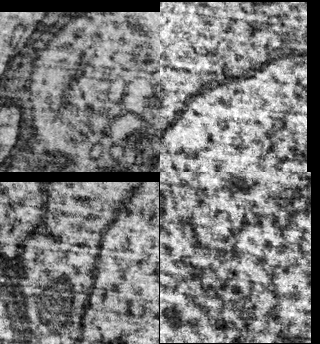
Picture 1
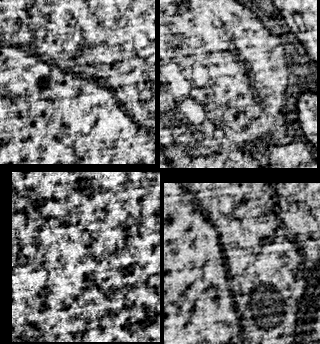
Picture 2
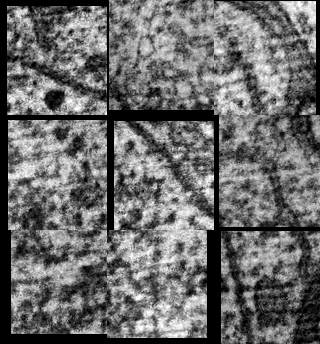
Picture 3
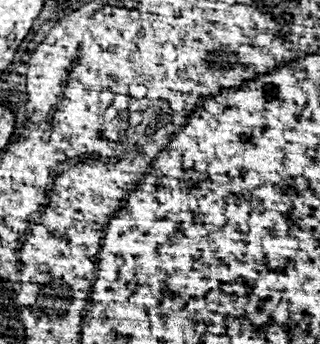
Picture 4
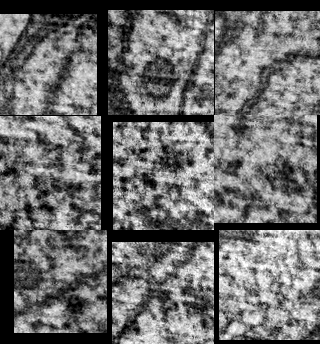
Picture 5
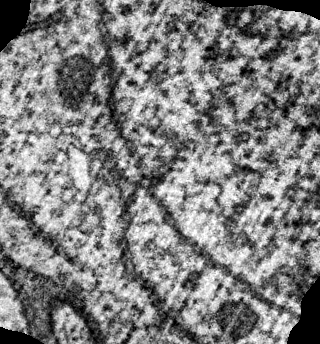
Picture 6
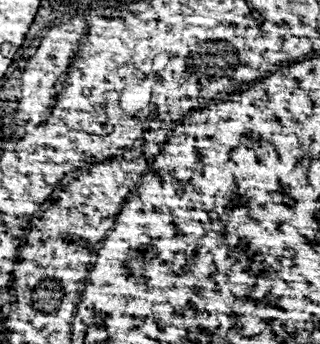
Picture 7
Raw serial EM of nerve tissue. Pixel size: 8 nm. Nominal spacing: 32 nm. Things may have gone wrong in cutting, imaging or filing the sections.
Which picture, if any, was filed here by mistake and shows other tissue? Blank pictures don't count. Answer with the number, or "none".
none

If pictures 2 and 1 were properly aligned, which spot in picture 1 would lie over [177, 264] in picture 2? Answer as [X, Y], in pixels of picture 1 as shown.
[143, 263]

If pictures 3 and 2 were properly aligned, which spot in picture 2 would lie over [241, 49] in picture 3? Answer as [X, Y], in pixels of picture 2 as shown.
[242, 47]

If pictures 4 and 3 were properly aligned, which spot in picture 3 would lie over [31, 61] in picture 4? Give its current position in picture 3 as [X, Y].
[288, 56]

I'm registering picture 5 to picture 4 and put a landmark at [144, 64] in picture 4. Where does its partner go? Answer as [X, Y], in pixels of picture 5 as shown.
[259, 290]

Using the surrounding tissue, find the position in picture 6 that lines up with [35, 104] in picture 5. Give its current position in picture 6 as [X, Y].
[43, 250]

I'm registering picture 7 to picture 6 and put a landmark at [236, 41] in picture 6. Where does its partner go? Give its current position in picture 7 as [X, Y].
[305, 206]

